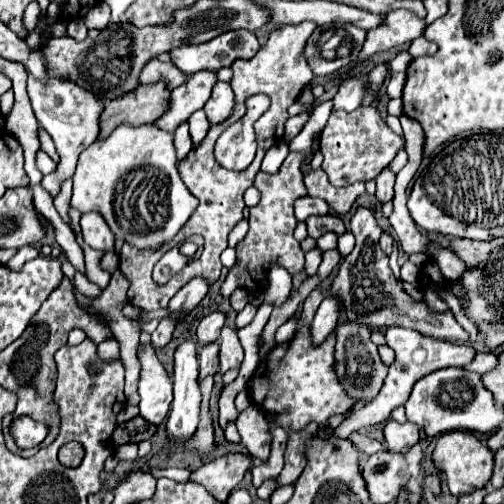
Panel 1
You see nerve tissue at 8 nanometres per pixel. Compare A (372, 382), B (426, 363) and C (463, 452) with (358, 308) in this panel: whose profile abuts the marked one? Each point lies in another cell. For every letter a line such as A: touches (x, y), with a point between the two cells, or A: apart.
A: touches (360, 324)
B: touches (420, 333)
C: apart

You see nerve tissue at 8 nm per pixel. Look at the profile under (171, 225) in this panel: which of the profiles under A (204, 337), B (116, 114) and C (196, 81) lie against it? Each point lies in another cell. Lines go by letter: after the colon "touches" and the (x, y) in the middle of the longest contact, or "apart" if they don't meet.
A: apart
B: touches (122, 125)
C: touches (161, 128)

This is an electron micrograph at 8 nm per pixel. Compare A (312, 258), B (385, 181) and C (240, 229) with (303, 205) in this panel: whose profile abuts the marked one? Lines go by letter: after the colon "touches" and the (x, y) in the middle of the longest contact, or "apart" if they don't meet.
A: apart
B: apart
C: apart

